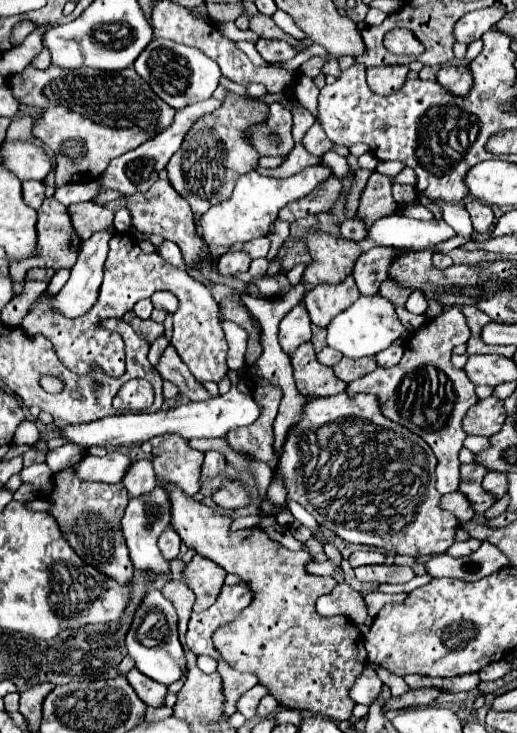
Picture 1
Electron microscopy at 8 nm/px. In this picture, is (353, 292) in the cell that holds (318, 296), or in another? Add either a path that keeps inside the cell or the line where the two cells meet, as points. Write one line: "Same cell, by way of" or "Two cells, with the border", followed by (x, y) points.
Same cell, by way of (327, 302), (339, 295)

